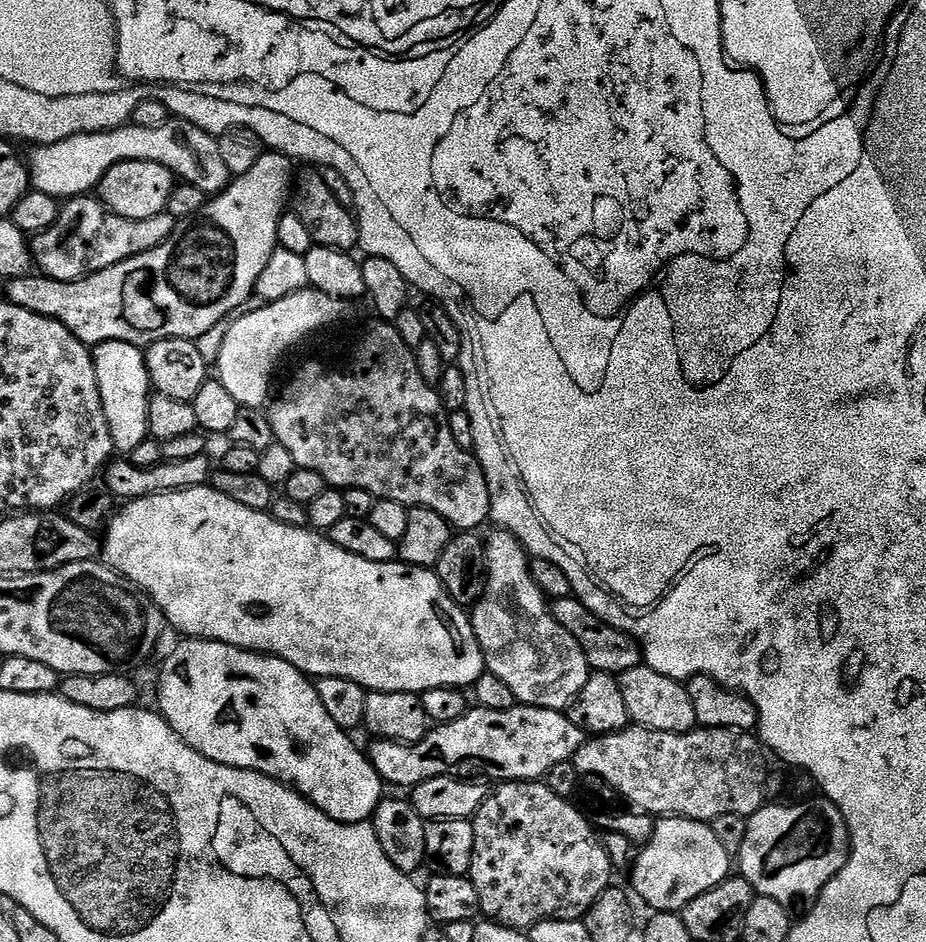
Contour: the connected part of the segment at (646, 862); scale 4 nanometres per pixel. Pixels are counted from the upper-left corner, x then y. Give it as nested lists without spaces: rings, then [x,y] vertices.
[[[666,816],[656,820],[650,842],[635,853],[630,871],[635,895],[640,895],[652,910],[680,914],[698,894],[706,894],[706,890],[728,879],[733,868],[733,857],[726,854],[722,842],[714,838],[714,830],[705,821]]]

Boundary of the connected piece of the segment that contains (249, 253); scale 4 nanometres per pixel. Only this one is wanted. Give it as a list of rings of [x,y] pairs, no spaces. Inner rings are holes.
[[[265,151],[254,170],[235,177],[227,188],[215,193],[197,216],[178,220],[170,238],[154,246],[154,250],[74,282],[51,280],[43,274],[20,276],[17,280],[7,281],[7,303],[62,322],[66,330],[89,346],[111,340],[137,346],[147,346],[166,338],[196,341],[212,326],[229,319],[232,311],[254,296],[258,278],[278,247],[278,222],[285,214],[293,184],[293,161],[280,152]]]

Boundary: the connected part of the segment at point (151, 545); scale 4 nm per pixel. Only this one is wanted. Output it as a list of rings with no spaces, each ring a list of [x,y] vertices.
[[[214,486],[187,488],[181,492],[163,492],[157,496],[147,496],[141,500],[130,500],[116,517],[109,519],[106,531],[102,536],[102,560],[108,567],[123,574],[127,580],[155,602],[164,619],[173,628],[188,638],[200,642],[229,644],[237,650],[258,652],[284,661],[285,665],[297,668],[301,674],[312,678],[333,676],[334,678],[350,678],[358,682],[369,692],[414,692],[423,694],[435,688],[458,688],[461,690],[475,685],[476,680],[486,671],[484,652],[480,648],[478,638],[472,629],[469,613],[461,605],[450,598],[448,591],[442,586],[435,571],[431,568],[419,568],[403,562],[366,562],[366,558],[358,558],[358,554],[350,554],[311,527],[295,528],[278,522],[268,512],[250,510],[250,506],[241,506],[234,498],[226,498]]]

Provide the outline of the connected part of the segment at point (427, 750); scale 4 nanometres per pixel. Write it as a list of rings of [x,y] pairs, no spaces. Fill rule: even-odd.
[[[479,706],[473,707],[471,710],[465,712],[462,718],[458,718],[449,724],[441,724],[433,727],[431,732],[426,734],[426,738],[422,738],[422,742],[417,744],[399,744],[393,740],[382,740],[379,738],[373,739],[372,745],[369,746],[368,752],[366,751],[367,759],[372,765],[372,770],[380,775],[381,781],[385,785],[397,784],[400,788],[411,790],[416,785],[426,782],[430,778],[438,778],[439,776],[459,776],[461,778],[487,778],[489,781],[496,780],[495,782],[511,782],[513,780],[530,780],[533,782],[540,782],[548,775],[548,771],[554,766],[558,766],[567,760],[575,761],[576,751],[584,745],[586,734],[581,728],[573,722],[563,711],[554,708],[529,708],[527,706],[517,706],[510,710],[486,710]]]

